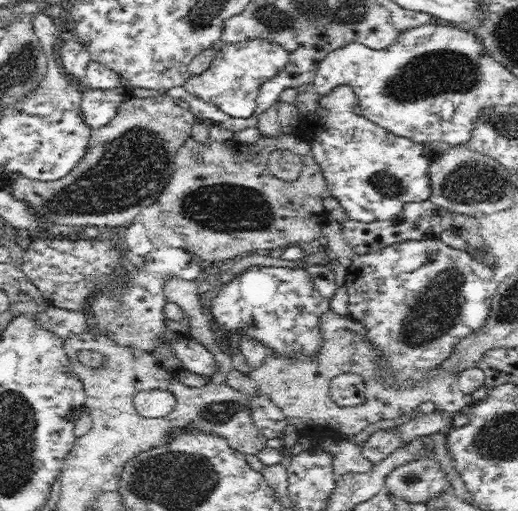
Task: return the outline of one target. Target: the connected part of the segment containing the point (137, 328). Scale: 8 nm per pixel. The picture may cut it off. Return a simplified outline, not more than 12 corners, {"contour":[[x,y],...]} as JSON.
{"contour":[[184,250],[147,266],[93,298],[95,331],[151,351],[165,324],[169,275],[199,276]]}

